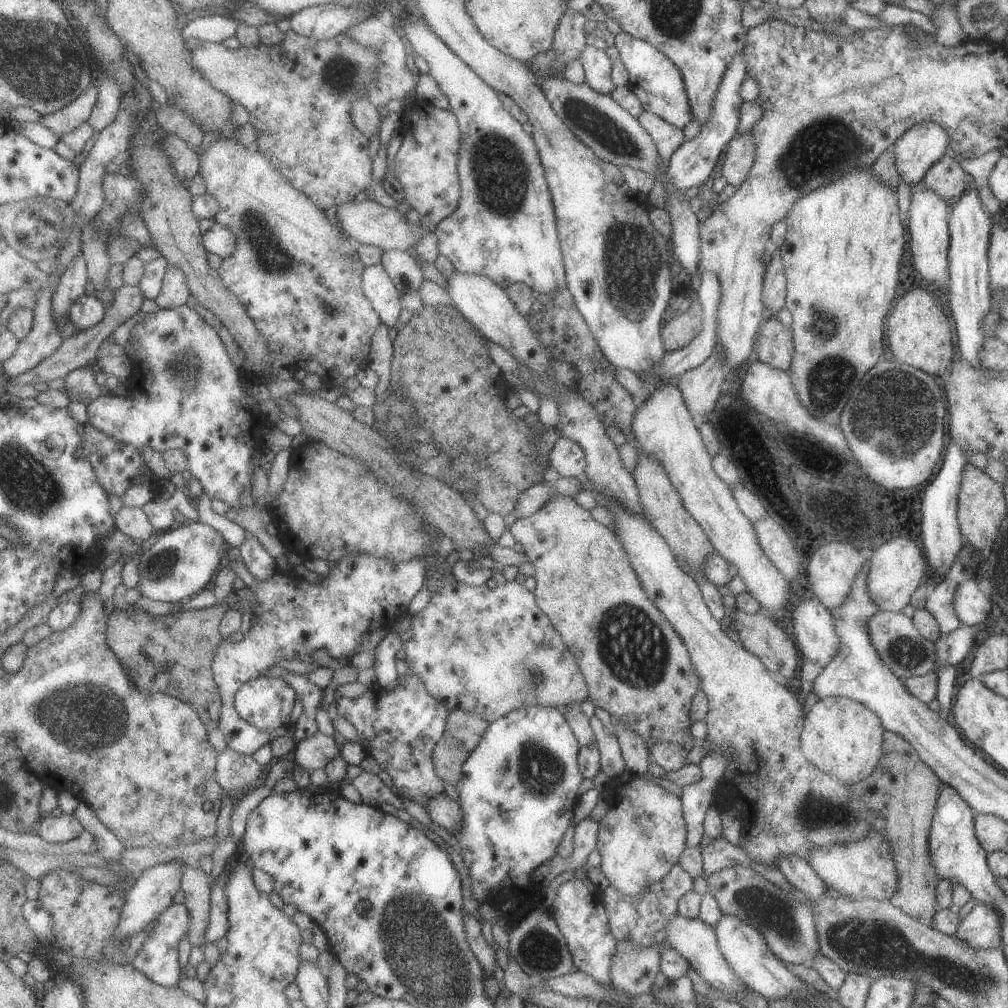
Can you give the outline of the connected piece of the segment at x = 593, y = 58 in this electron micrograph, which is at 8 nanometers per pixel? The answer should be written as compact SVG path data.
M586 45L578 59L583 66L584 83L598 94L610 95L616 87L613 86L610 76L612 61L607 58L605 52Z

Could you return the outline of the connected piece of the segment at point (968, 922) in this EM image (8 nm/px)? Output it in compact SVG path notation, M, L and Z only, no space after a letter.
M977 903L959 921L953 936L974 949L996 949L1002 944L998 913L990 906Z

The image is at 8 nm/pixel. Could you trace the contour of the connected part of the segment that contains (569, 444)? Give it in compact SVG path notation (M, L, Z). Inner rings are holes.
M559 437L551 447L549 464L561 477L579 478L583 475L586 460L583 450L567 437Z

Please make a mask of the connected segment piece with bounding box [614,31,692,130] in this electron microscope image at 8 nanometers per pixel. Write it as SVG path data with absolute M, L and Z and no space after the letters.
M622 31L614 36L614 47L619 53L618 59L627 70L626 87L640 101L643 111L655 114L658 118L682 130L692 120L692 115L681 74L673 62L658 52L651 44L632 38Z

